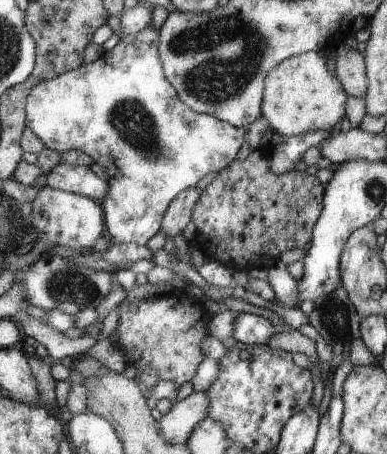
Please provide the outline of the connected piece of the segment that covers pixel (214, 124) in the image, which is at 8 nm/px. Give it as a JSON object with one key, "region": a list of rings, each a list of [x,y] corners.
{"region":[[[145,27],[143,31],[137,34],[128,34],[120,36],[121,40],[111,51],[104,51],[101,57],[93,63],[82,63],[81,67],[62,75],[48,77],[42,83],[39,83],[31,92],[27,104],[27,129],[31,129],[41,141],[44,148],[52,149],[58,154],[71,150],[82,151],[85,155],[89,155],[94,163],[99,163],[105,169],[106,181],[108,184],[108,193],[101,206],[104,208],[105,224],[107,225],[106,237],[110,243],[122,245],[127,243],[137,243],[137,245],[145,246],[156,234],[163,229],[164,215],[168,212],[168,208],[176,200],[177,195],[181,191],[196,187],[207,174],[217,174],[225,170],[233,163],[233,159],[237,157],[241,145],[245,143],[246,129],[234,127],[232,124],[225,123],[224,120],[216,119],[215,116],[201,115],[196,113],[187,104],[180,100],[179,93],[173,88],[171,81],[167,79],[167,73],[164,72],[163,61],[160,59],[160,31],[155,27]]]}

